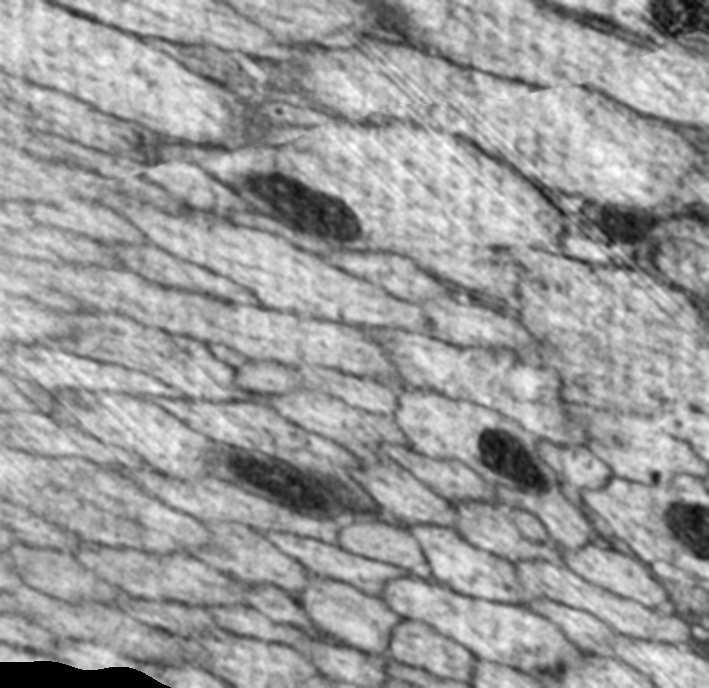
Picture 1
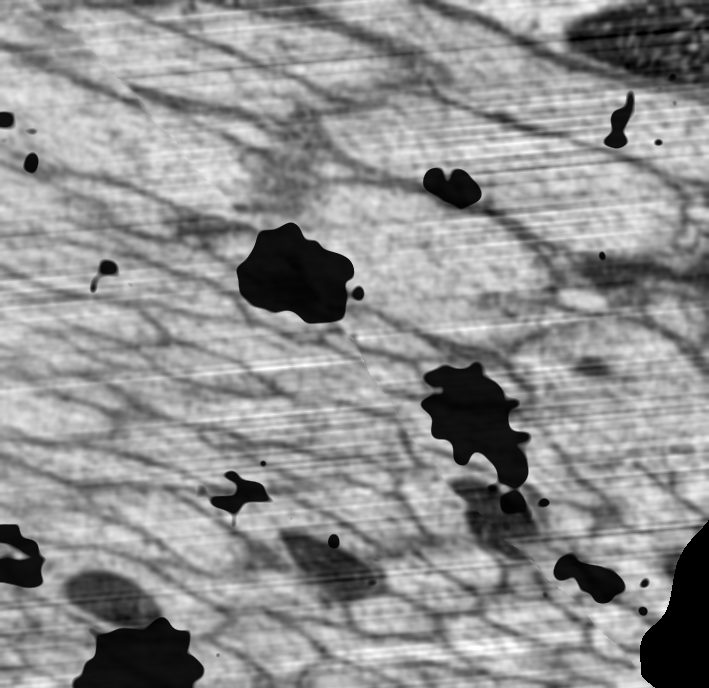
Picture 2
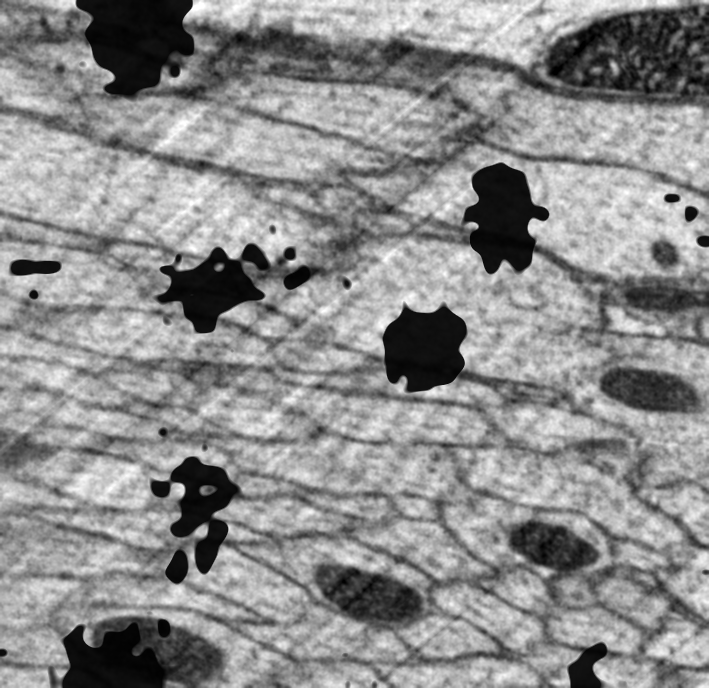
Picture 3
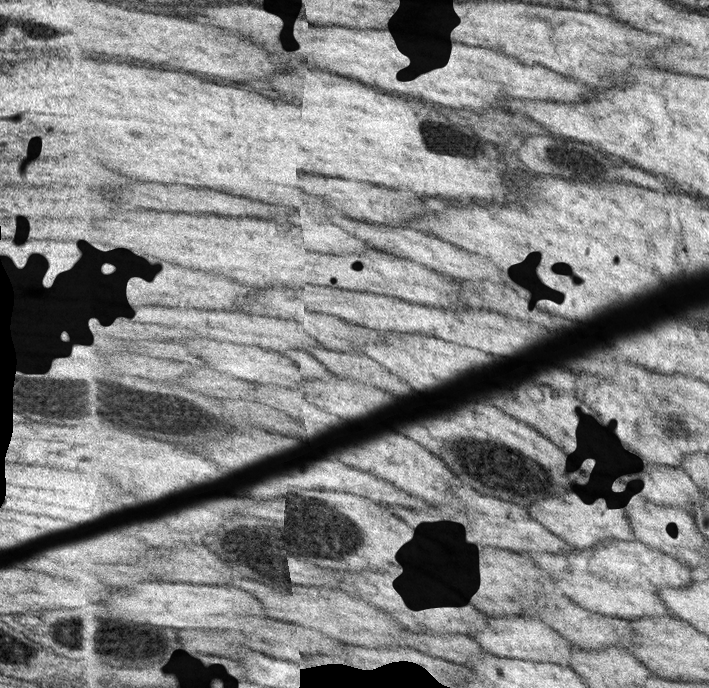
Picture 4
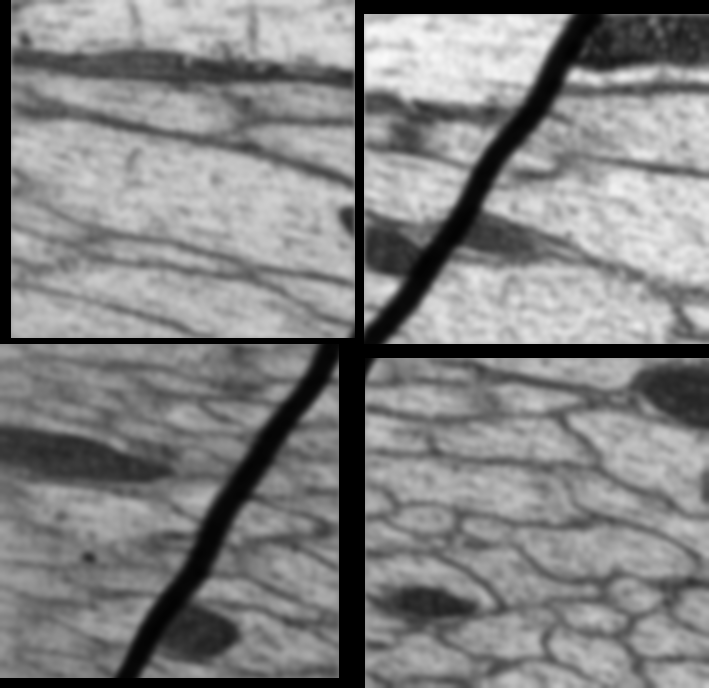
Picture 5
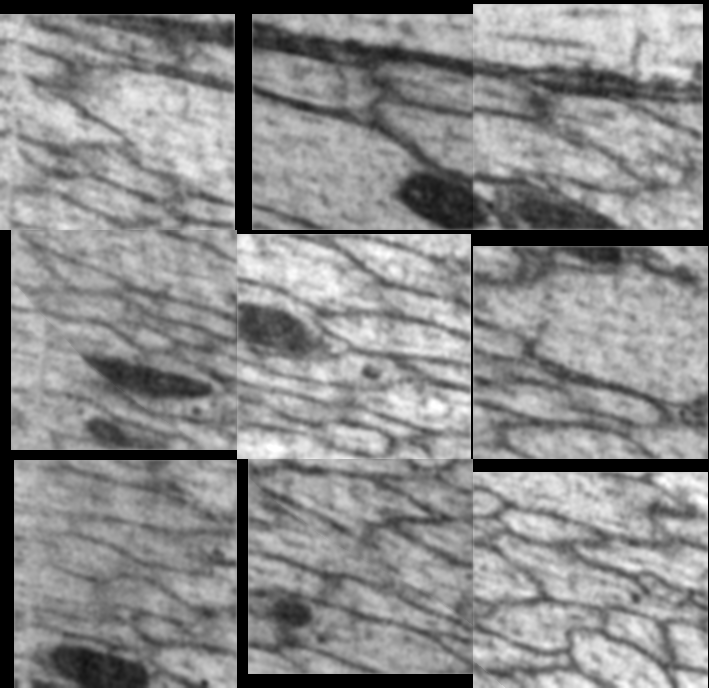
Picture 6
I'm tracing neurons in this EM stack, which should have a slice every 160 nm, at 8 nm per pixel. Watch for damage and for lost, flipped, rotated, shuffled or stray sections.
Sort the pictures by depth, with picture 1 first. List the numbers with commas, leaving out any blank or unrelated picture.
1, 2, 3, 4, 5, 6

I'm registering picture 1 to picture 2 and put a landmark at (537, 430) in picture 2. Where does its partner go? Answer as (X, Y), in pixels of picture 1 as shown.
(581, 390)

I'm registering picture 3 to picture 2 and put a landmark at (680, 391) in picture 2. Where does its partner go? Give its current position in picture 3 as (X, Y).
(702, 399)

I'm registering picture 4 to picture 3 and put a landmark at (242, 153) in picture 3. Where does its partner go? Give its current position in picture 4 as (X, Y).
(361, 67)

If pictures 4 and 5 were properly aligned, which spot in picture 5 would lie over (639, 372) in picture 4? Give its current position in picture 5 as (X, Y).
(535, 507)

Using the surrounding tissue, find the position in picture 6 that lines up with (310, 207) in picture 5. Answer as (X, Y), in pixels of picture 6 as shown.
(350, 167)

